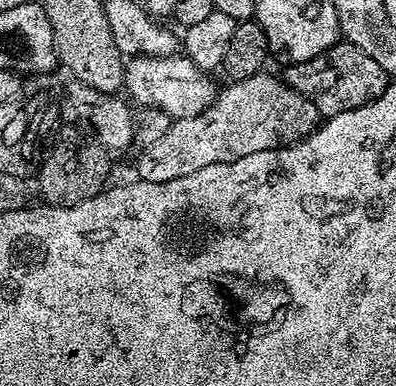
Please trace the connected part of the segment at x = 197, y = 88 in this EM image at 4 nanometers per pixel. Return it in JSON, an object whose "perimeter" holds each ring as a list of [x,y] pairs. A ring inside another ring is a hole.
{"perimeter":[[[137,55],[124,64],[124,87],[140,102],[141,108],[157,107],[173,121],[194,117],[207,109],[218,94],[218,86],[207,71],[186,57],[156,58]]]}

